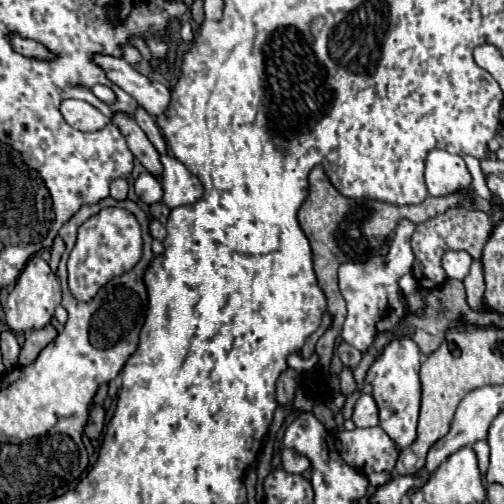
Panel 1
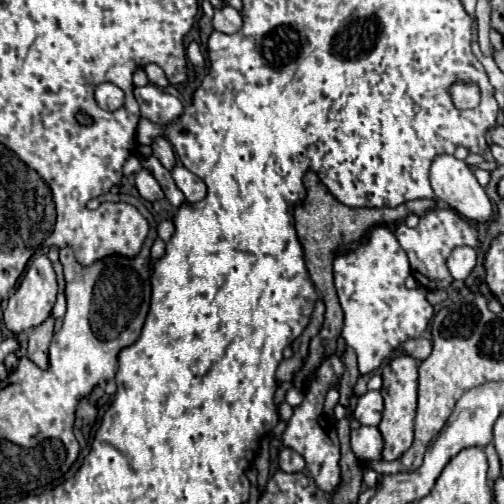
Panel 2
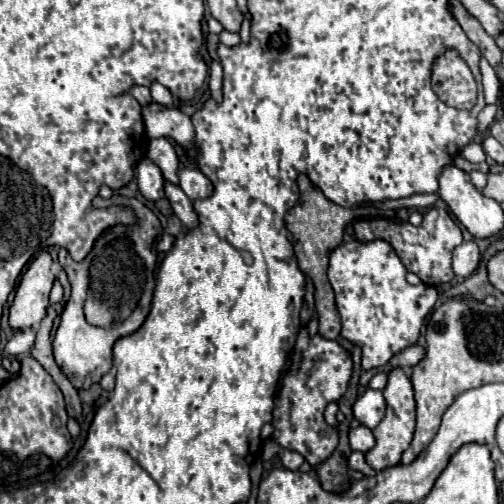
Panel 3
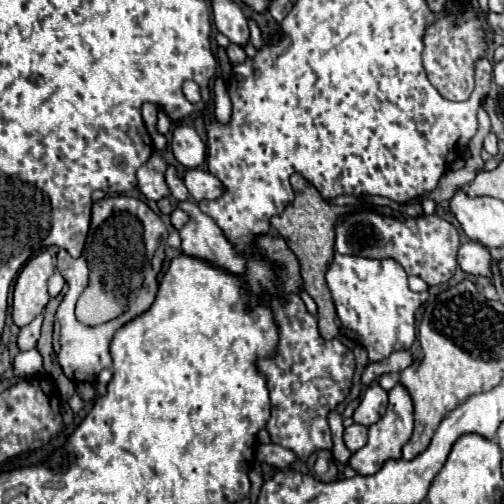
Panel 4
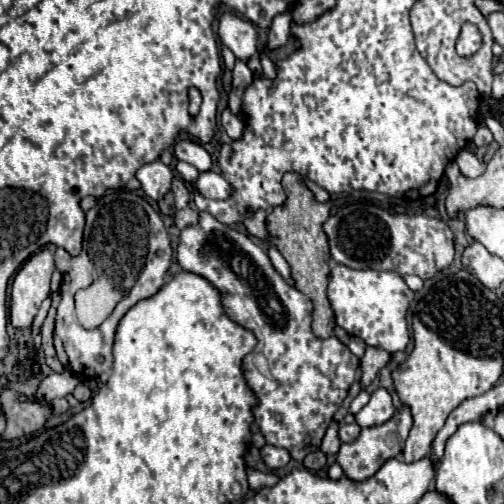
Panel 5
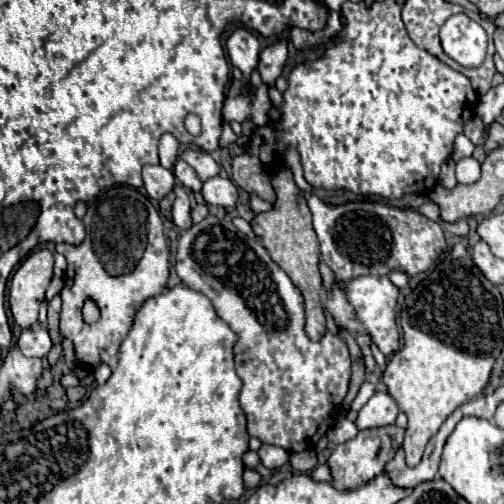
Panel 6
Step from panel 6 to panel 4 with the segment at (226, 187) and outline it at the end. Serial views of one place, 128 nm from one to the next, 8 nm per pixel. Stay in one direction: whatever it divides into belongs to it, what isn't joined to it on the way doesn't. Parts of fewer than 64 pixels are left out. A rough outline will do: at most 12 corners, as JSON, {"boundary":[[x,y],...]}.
{"boundary":[[200,168],[188,170],[184,184],[190,198],[216,200],[224,186]]}

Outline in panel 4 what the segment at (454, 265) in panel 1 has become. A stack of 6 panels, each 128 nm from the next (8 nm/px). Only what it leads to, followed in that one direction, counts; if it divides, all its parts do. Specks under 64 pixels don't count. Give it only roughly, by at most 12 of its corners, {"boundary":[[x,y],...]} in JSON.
{"boundary":[[480,242],[458,250],[458,266],[466,274],[488,276],[490,254]]}

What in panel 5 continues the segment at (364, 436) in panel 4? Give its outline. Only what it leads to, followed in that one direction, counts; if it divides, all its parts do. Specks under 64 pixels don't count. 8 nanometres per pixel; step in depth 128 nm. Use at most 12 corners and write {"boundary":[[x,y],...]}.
{"boundary":[[342,424],[340,440],[354,442],[360,436],[360,426]]}

